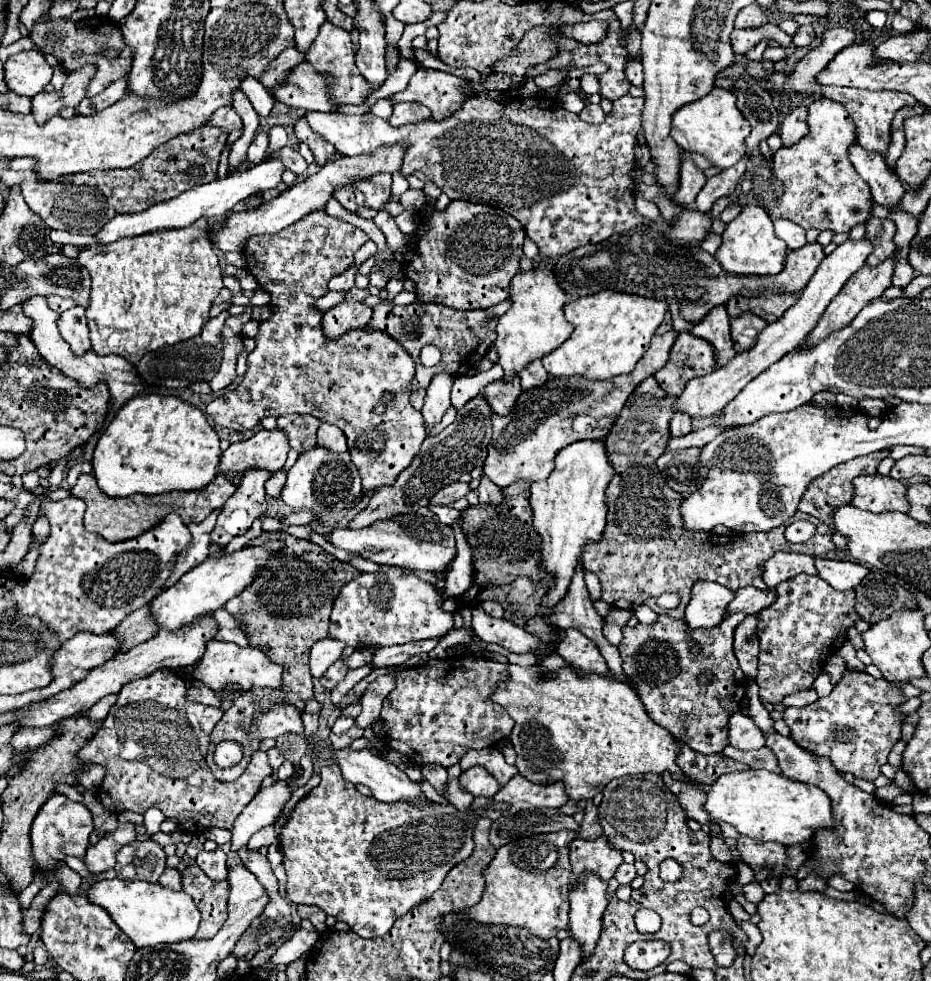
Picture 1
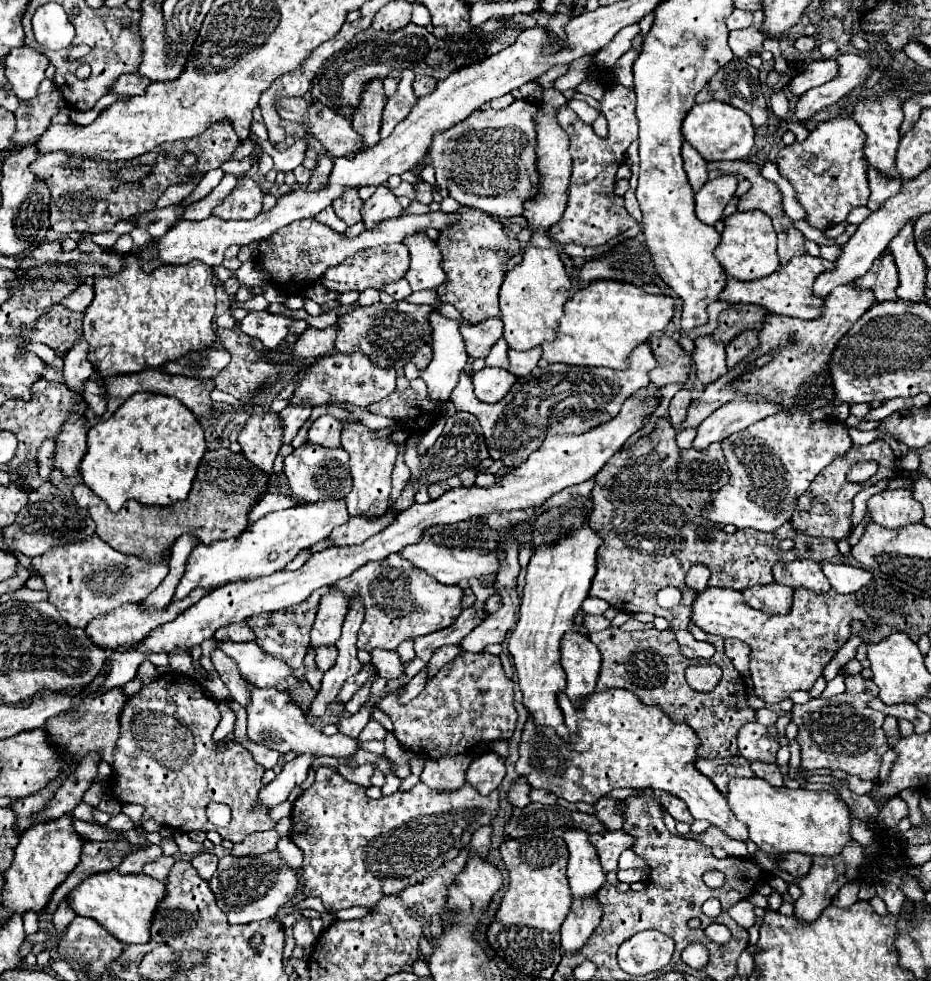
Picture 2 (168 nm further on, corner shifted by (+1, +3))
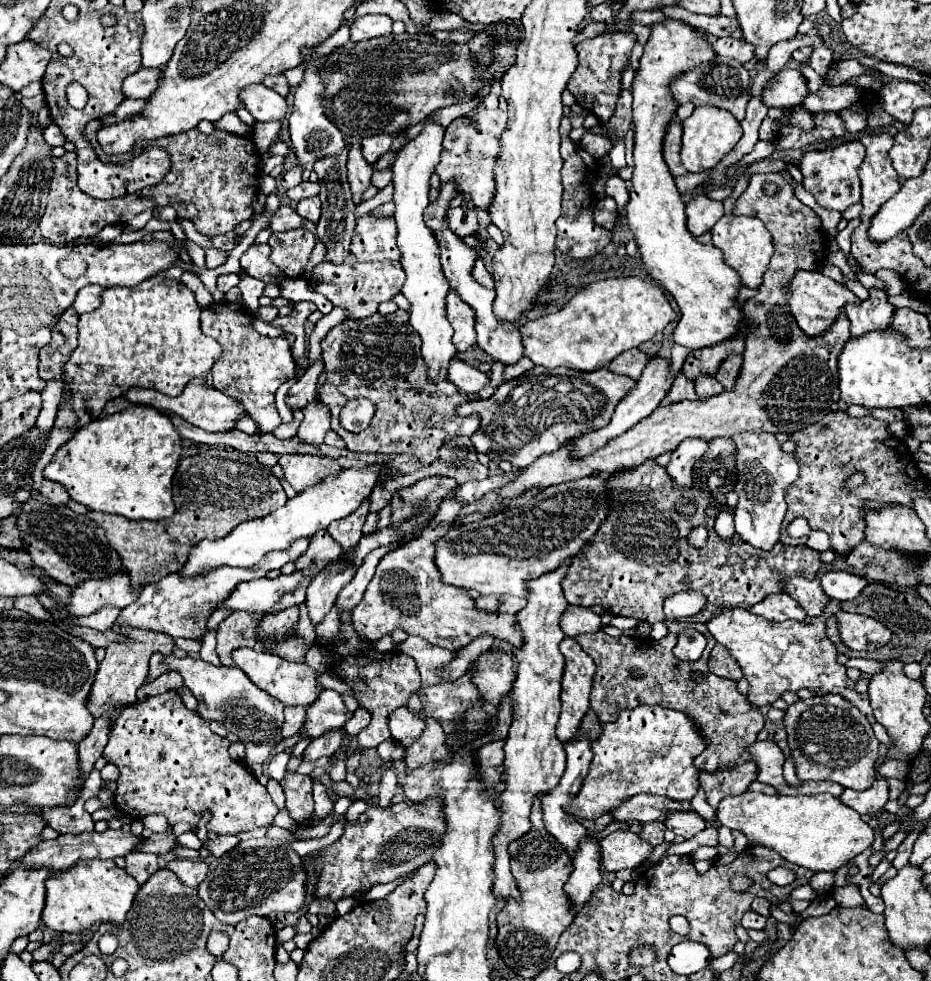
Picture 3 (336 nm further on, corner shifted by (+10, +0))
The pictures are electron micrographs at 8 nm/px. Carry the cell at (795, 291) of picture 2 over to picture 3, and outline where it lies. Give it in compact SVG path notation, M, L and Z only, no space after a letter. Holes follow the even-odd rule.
M798 270L794 274L794 278L786 284L786 296L788 296L788 306L790 312L794 314L798 326L808 334L808 336L820 336L824 334L824 330L836 320L836 316L840 314L840 310L846 304L860 304L860 298L850 292L844 284L824 276L818 270Z

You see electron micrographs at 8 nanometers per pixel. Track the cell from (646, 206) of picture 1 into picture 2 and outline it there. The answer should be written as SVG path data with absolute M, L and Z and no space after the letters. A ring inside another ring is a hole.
M629 189L623 199L625 199L625 209L629 211L629 215L631 215L635 221L641 221L641 209L639 209L639 203L637 203L637 199L635 199L635 191Z

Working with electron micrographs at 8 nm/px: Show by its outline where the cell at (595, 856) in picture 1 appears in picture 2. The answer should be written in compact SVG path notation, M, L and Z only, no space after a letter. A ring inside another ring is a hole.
M605 831L599 835L591 835L589 839L597 849L597 855L599 855L599 861L601 861L601 867L605 873L617 869L619 855L625 849L631 849L635 843L635 839L631 835L627 835L625 831Z

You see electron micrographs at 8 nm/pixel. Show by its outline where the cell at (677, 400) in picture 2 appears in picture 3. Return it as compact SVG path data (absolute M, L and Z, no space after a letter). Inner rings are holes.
M681 370L678 372L678 376L676 376L670 392L668 392L666 398L662 400L662 406L666 406L666 404L676 404L676 402L680 402L680 400L696 400L696 398L698 398L698 396L696 396L696 392L694 392L694 382Z

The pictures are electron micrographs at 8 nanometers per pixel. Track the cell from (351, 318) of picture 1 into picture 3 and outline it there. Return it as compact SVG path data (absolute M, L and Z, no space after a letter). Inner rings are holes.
M210 304L202 310L202 332L212 336L222 346L222 356L212 366L212 386L236 402L240 402L246 414L256 420L258 434L270 434L280 426L280 414L274 404L274 394L280 384L294 376L294 358L284 336L266 338L260 336L248 318L248 310L240 304Z

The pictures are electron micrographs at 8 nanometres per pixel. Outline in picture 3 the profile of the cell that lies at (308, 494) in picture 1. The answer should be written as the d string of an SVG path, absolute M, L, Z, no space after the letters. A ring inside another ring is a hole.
M286 454L280 456L278 464L284 472L284 480L296 492L304 492L306 488L324 482L328 476L338 476L342 470L332 458L310 454Z

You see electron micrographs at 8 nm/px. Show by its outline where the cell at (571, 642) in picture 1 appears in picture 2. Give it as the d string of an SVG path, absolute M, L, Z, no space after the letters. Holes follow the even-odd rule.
M569 631L561 643L561 663L567 673L567 697L577 709L593 695L601 667L601 653L589 641L589 637Z

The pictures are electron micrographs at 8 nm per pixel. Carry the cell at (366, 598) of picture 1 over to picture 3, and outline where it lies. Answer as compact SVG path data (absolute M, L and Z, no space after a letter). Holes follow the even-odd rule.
M446 500L440 506L434 526L426 528L420 538L394 548L380 560L360 606L352 610L352 626L358 638L376 642L388 636L392 630L402 628L412 636L420 636L426 642L448 650L458 650L470 644L482 632L488 632L508 642L520 642L520 628L516 626L514 616L498 612L484 614L476 610L474 600L466 590L448 586L440 580L440 572L434 564L434 540L442 538L448 532L450 522L460 514L460 508L460 502Z

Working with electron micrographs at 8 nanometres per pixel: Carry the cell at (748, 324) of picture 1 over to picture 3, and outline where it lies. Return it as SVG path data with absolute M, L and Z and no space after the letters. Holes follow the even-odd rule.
M730 354L724 362L722 362L722 366L720 366L720 370L716 372L716 380L724 386L724 388L732 388L732 382L736 380L736 374L740 372L740 366L742 366L742 354Z

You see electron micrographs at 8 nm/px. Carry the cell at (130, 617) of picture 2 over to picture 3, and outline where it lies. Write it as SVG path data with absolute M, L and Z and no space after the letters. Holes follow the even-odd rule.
M300 538L300 542L296 542L296 546L292 546L292 550L276 550L276 552L268 554L268 558L262 558L260 564L256 564L252 568L222 566L220 570L212 570L212 574L208 574L208 578L192 578L192 582L188 582L188 578L180 578L180 574L168 574L160 582L148 584L136 602L122 608L116 622L122 626L138 628L138 630L152 630L152 632L164 632L170 636L198 640L206 632L206 620L212 614L212 606L216 606L216 602L220 602L220 598L228 598L228 590L232 590L232 586L244 582L244 580L264 578L266 572L270 572L274 568L282 568L286 562L300 558L300 554L306 550L306 546L308 546L308 540Z

